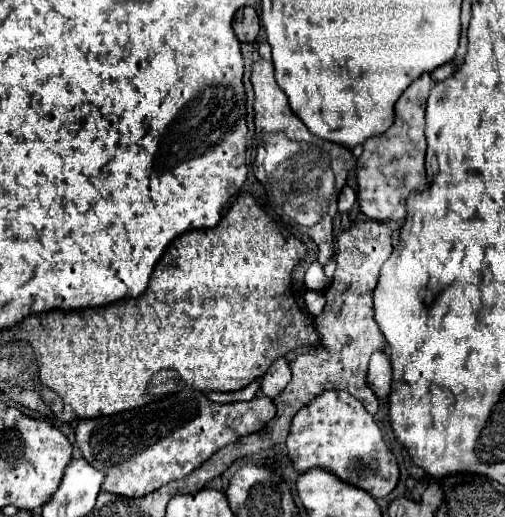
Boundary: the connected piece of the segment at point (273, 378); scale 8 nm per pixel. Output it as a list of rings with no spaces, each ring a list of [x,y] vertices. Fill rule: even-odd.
[[[279,358],[275,360],[269,370],[265,372],[265,376],[261,378],[261,392],[267,396],[267,398],[277,398],[285,386],[291,382],[291,370],[289,370],[289,364],[285,362],[285,358]]]

